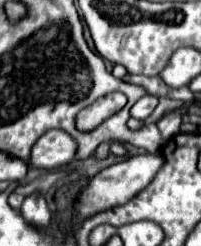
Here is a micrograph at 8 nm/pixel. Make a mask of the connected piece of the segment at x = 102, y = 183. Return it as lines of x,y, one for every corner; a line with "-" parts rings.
137,154
137,156
129,156
127,160
121,160
105,170
101,170
93,182
89,184
89,188
85,190
85,194
81,194
81,200
79,200
79,206
77,206
77,212
81,216
87,216
87,214
95,214
99,210
105,210
105,208
111,208
111,206
119,206
119,204
125,204
127,200
131,200
133,196
137,196
137,192
145,186
149,186
149,182
157,176
157,170
161,170
163,166
163,158
161,154

